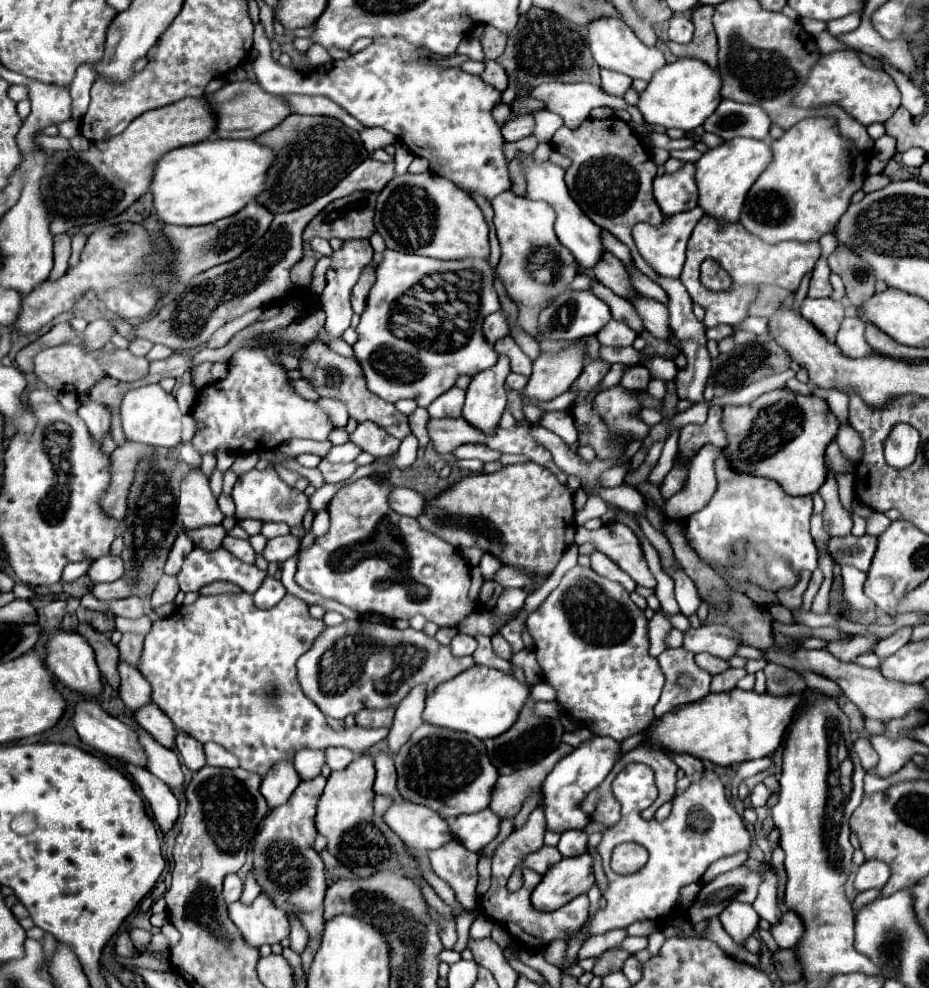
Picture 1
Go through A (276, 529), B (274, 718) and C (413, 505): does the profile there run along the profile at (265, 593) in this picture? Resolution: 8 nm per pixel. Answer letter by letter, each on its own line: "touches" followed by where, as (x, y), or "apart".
A: apart
B: touches (265, 609)
C: apart

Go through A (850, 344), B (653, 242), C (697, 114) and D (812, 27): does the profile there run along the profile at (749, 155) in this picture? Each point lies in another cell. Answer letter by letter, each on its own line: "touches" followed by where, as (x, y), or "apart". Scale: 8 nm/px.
A: apart
B: touches (701, 208)
C: apart
D: apart

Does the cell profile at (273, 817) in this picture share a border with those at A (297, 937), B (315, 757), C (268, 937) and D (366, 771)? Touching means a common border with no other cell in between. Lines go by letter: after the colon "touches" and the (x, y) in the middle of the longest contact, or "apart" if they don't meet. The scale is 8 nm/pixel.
A: touches (301, 924)
B: touches (311, 779)
C: touches (270, 899)
D: touches (316, 808)

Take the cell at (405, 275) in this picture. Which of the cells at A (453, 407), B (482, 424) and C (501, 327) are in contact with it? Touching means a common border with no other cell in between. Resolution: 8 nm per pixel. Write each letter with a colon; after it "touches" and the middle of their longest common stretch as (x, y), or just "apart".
A: touches (441, 394)
B: touches (487, 368)
C: touches (482, 328)

